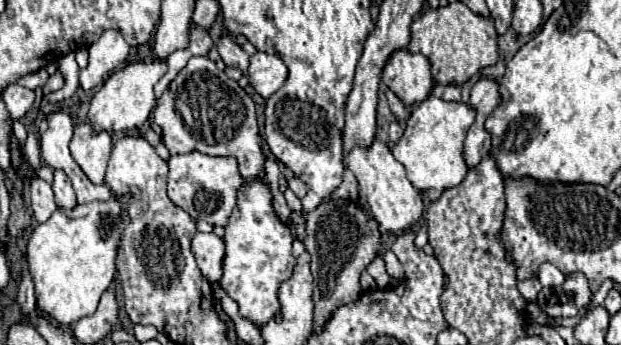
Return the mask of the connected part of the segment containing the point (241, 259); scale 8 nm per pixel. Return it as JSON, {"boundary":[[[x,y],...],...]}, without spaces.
{"boundary":[[[192,57],[158,99],[152,121],[160,125],[162,143],[172,155],[194,149],[214,157],[234,157],[238,161],[240,177],[246,183],[238,189],[236,207],[226,225],[226,259],[220,287],[238,303],[240,317],[252,321],[258,329],[270,319],[280,321],[278,289],[282,281],[292,277],[296,267],[296,257],[292,255],[294,237],[274,213],[272,189],[264,179],[262,139],[250,95],[236,81],[228,79],[208,57]]]}

